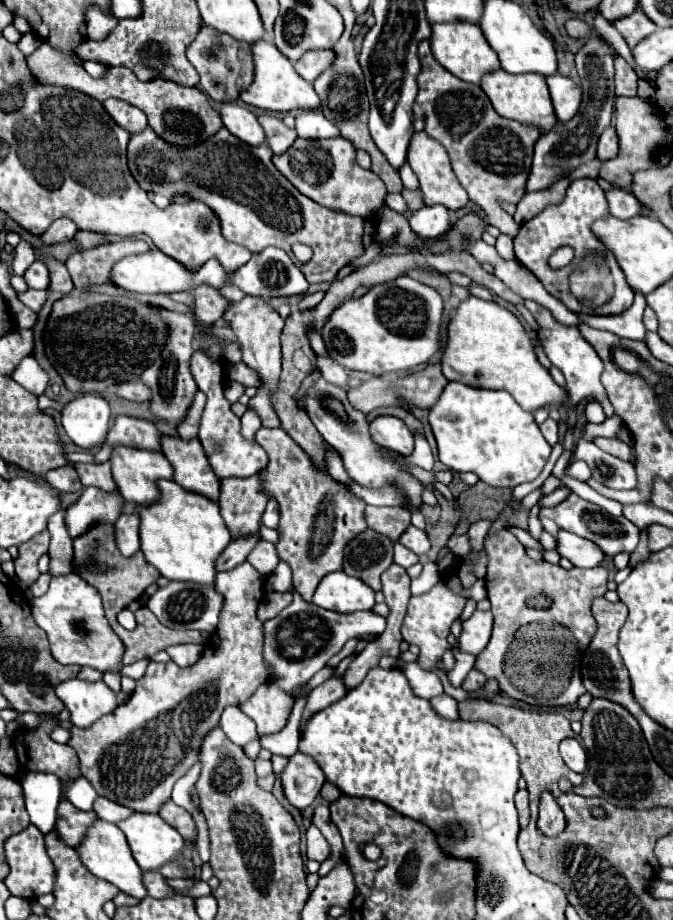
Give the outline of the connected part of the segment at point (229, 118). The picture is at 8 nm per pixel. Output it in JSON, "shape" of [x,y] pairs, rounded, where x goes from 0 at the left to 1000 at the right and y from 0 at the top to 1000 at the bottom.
{"shape":[[[336,112],[327,114],[327,127],[333,132],[333,138],[363,155],[371,155],[377,160],[395,155],[389,136],[383,134],[383,127],[371,118],[354,112]]]}

